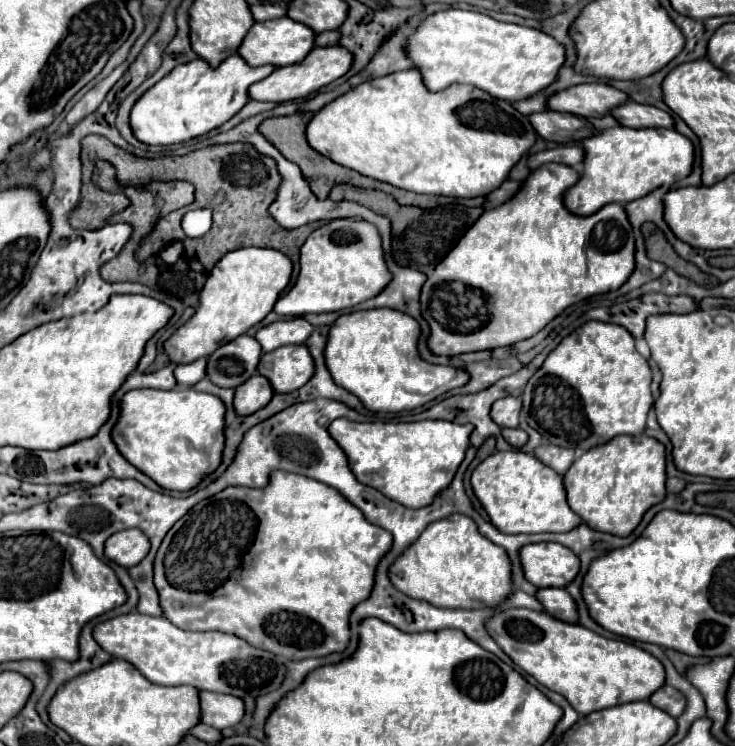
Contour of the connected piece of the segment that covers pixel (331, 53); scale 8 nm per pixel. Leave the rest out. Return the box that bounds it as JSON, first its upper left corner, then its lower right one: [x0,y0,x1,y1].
[249,47,353,103]

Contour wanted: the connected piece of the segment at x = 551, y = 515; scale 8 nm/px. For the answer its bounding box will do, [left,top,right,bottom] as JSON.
[471,453,581,533]

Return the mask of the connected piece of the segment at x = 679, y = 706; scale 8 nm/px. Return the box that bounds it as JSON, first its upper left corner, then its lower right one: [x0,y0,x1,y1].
[649,685,687,719]

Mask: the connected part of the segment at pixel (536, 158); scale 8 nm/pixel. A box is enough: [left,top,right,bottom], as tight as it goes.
[529,145,585,169]

